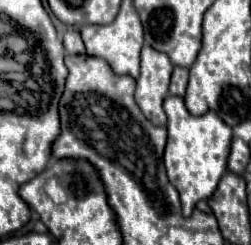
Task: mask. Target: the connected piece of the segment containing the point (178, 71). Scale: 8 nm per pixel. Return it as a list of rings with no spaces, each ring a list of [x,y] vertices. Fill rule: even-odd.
[[[175,67],[173,73],[171,73],[169,93],[183,97],[185,95],[185,87],[187,87],[187,77],[189,77],[189,71],[185,67]]]

